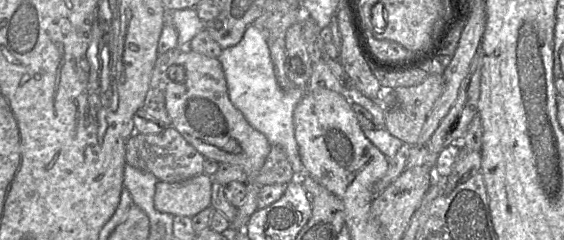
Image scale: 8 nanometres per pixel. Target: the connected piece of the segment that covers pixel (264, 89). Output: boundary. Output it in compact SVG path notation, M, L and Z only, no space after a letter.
M258 18L247 27L243 38L235 46L223 49L219 58L233 105L243 114L248 123L264 134L271 146L281 147L294 172L292 182L302 184L309 172L302 164L294 135L293 112L295 106L306 94L307 89L293 88L283 91L276 80L266 34L261 30Z

